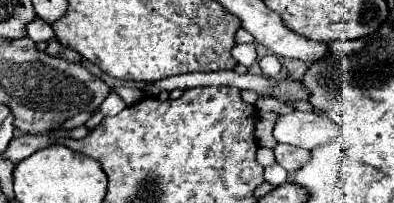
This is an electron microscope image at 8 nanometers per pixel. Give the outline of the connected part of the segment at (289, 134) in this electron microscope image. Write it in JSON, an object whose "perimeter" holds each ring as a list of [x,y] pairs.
{"perimeter":[[[292,111],[290,115],[280,115],[274,127],[274,137],[278,143],[288,143],[302,149],[314,149],[328,139],[336,137],[336,125],[320,115],[306,115],[302,111]]]}

